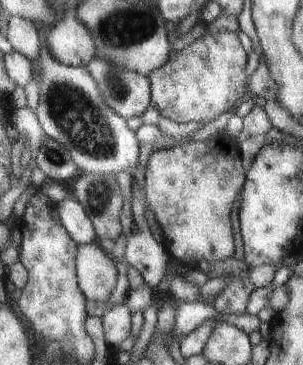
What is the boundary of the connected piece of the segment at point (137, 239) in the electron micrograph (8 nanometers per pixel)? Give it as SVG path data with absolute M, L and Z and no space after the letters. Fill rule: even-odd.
M133 227L125 240L124 260L142 274L145 282L157 287L164 275L170 272L166 266L170 261L168 248L156 242L150 228L140 230Z

